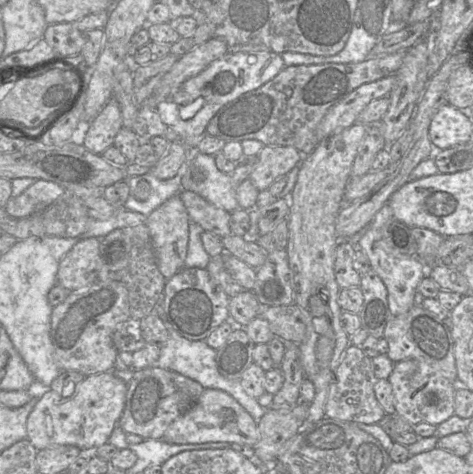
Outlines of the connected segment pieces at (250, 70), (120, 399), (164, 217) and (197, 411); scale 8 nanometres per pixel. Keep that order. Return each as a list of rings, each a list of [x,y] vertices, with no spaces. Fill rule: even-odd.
[[[272,51],[228,52],[205,70],[174,88],[156,108],[162,122],[171,127],[189,150],[196,150],[206,127],[216,113],[237,97],[272,80],[285,68],[280,54]]]
[[[110,372],[87,376],[77,394],[65,399],[48,390],[37,402],[27,419],[27,438],[37,450],[73,445],[89,453],[108,443],[126,404],[128,384]]]
[[[179,194],[171,197],[146,218],[157,266],[165,279],[184,268],[190,217]]]
[[[204,389],[197,402],[176,418],[161,438],[170,444],[201,444],[228,442],[253,447],[260,440],[258,421],[228,393],[218,389]]]

